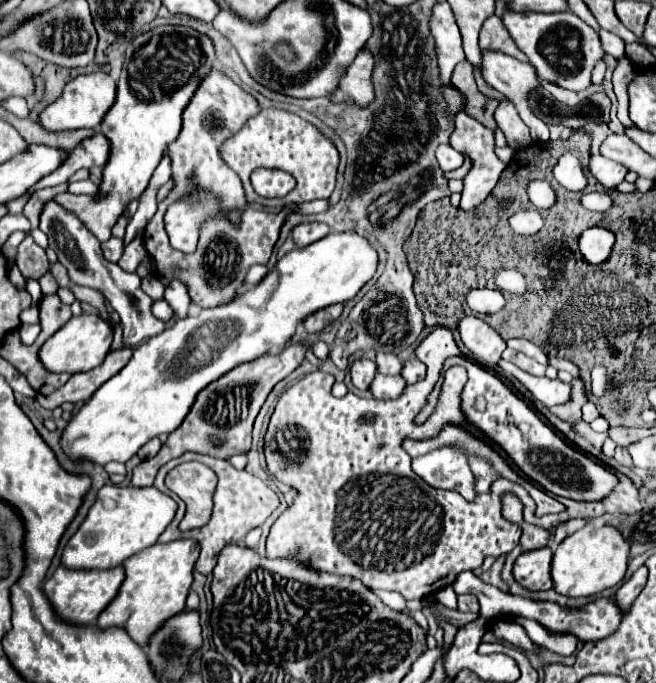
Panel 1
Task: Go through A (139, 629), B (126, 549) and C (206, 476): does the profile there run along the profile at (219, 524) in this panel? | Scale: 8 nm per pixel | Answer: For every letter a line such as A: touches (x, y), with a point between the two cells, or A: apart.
A: touches (183, 538)
B: touches (175, 511)
C: touches (184, 501)

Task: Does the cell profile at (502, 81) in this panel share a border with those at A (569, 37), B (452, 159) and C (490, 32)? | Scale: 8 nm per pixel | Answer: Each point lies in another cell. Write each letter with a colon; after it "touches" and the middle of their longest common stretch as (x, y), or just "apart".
A: touches (535, 69)
B: apart
C: touches (506, 54)

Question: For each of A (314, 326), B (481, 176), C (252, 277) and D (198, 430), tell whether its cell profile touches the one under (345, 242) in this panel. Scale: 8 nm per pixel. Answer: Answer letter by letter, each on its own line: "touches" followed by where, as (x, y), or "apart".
A: touches (322, 309)
B: apart
C: touches (258, 281)
D: touches (219, 378)

